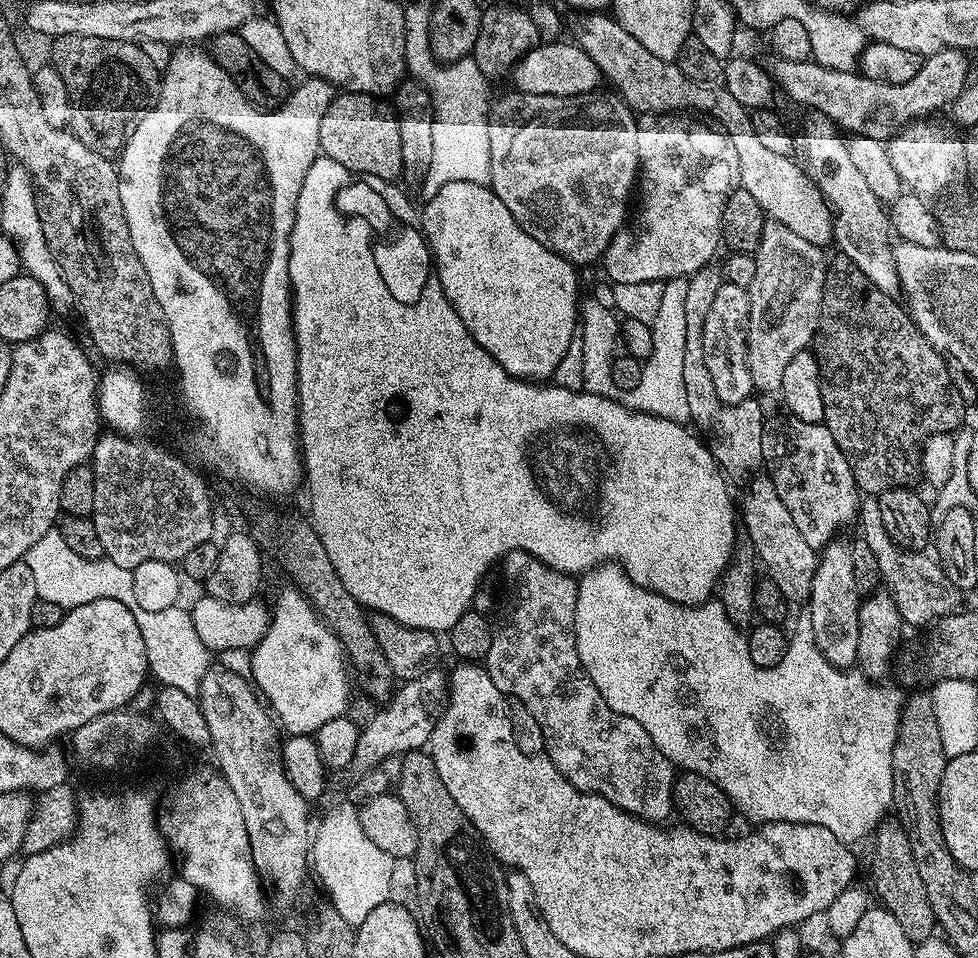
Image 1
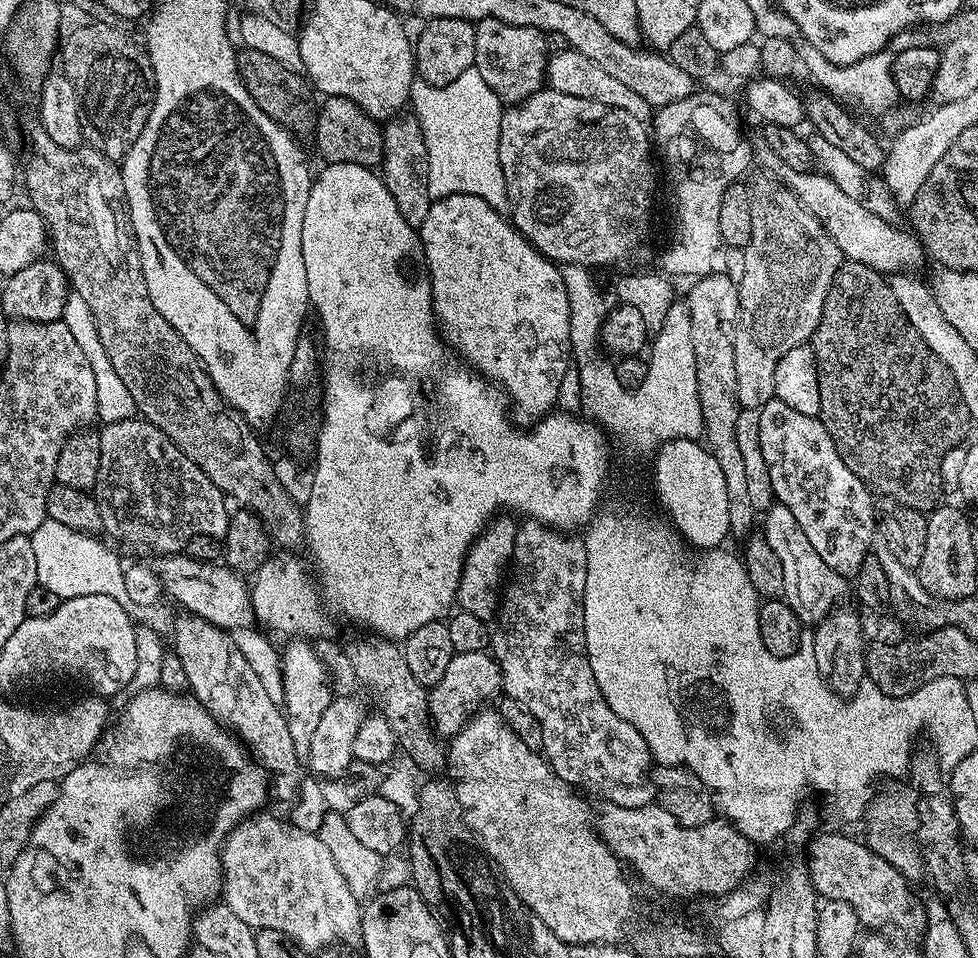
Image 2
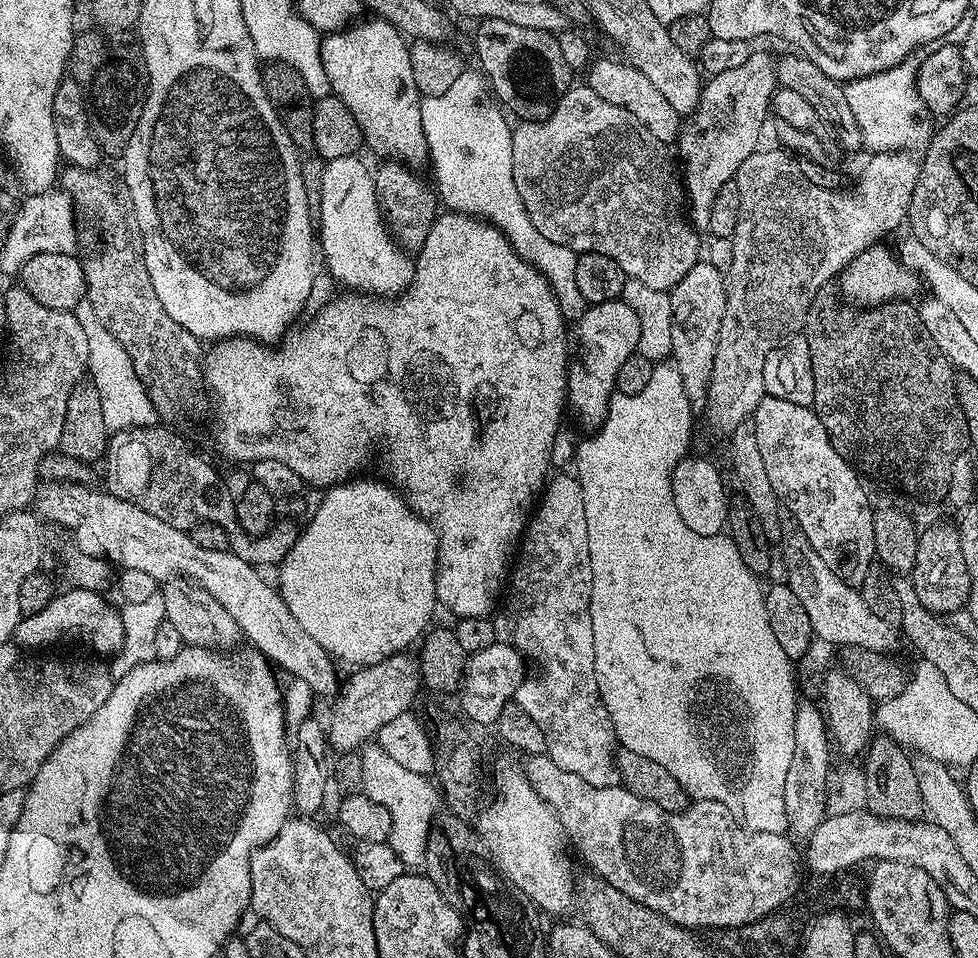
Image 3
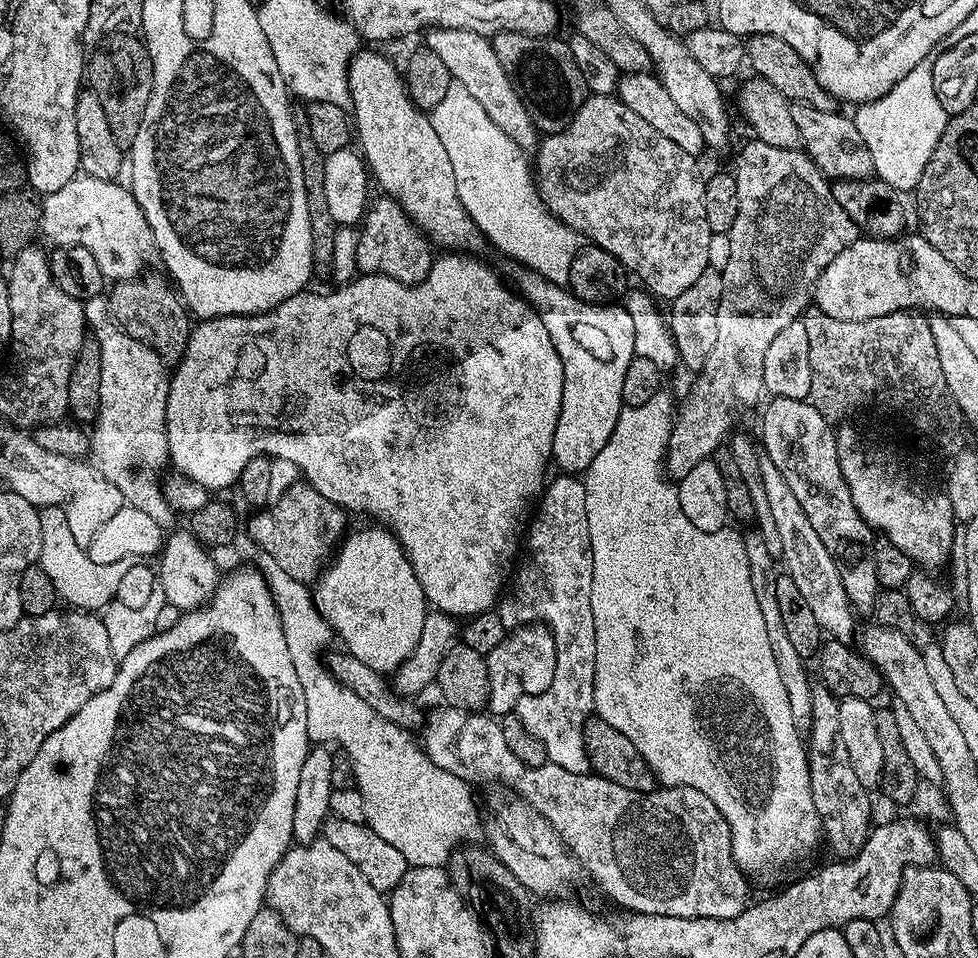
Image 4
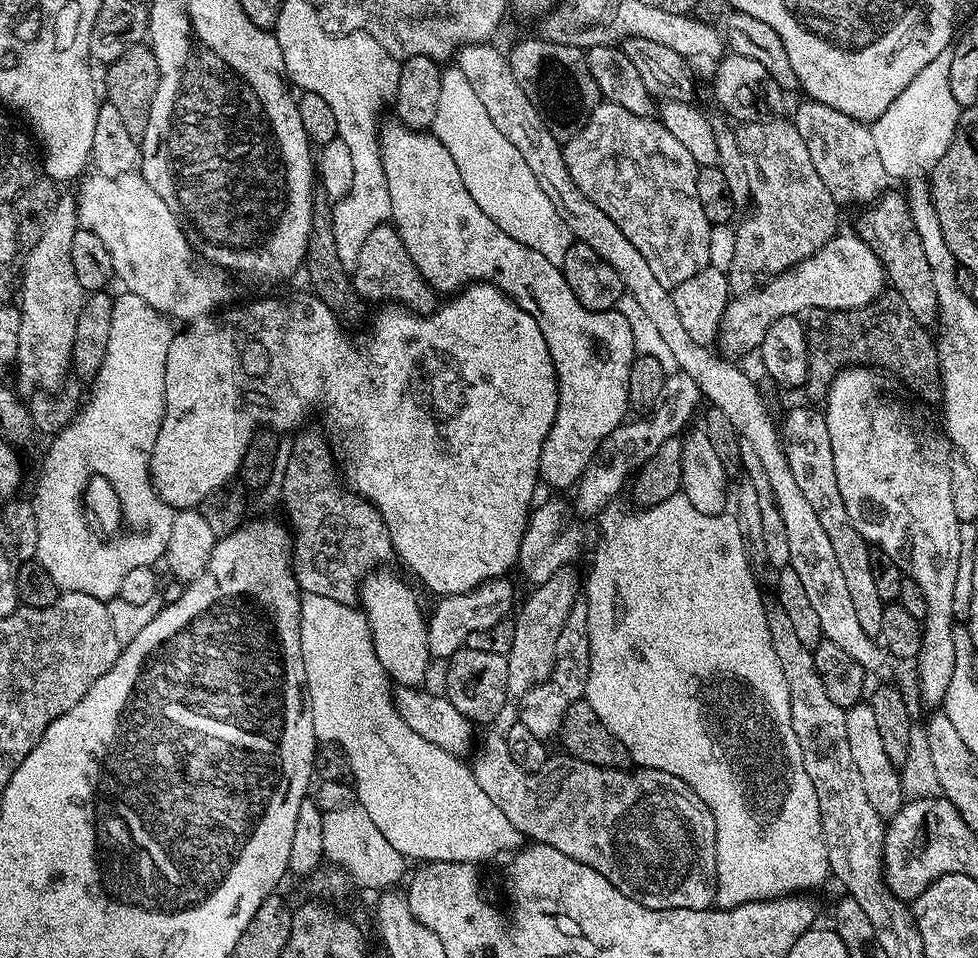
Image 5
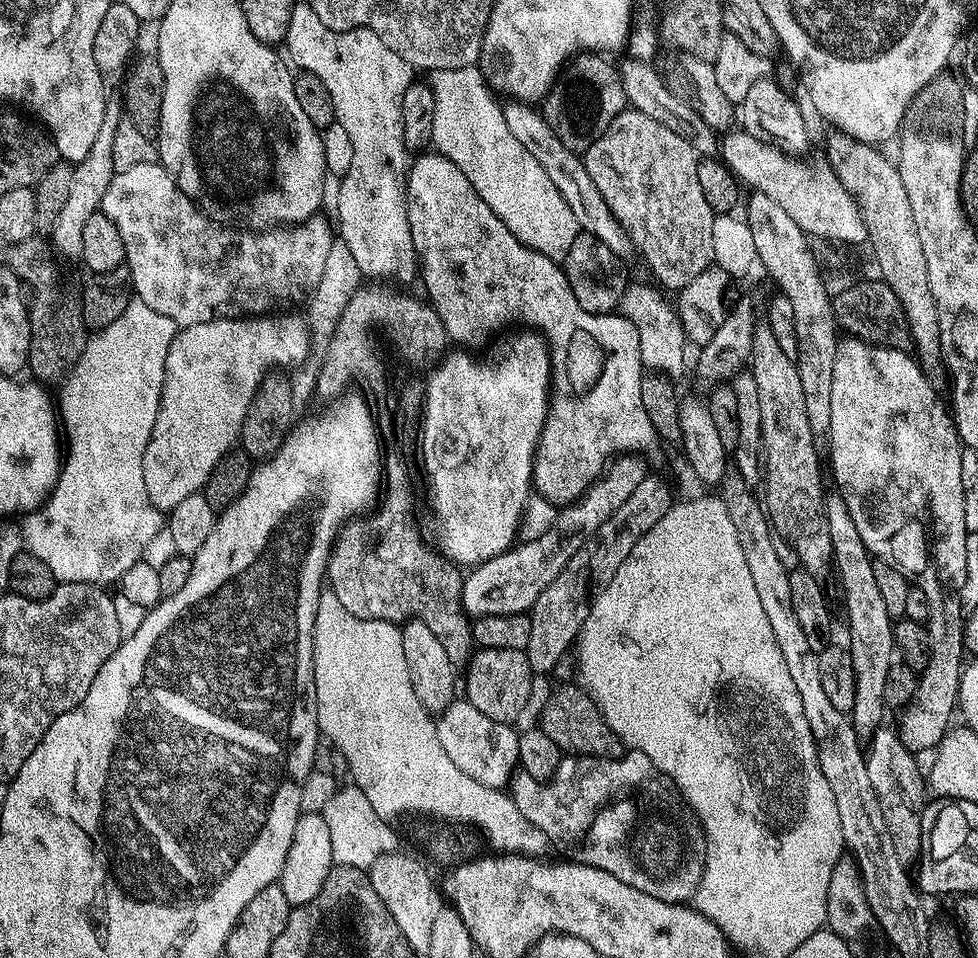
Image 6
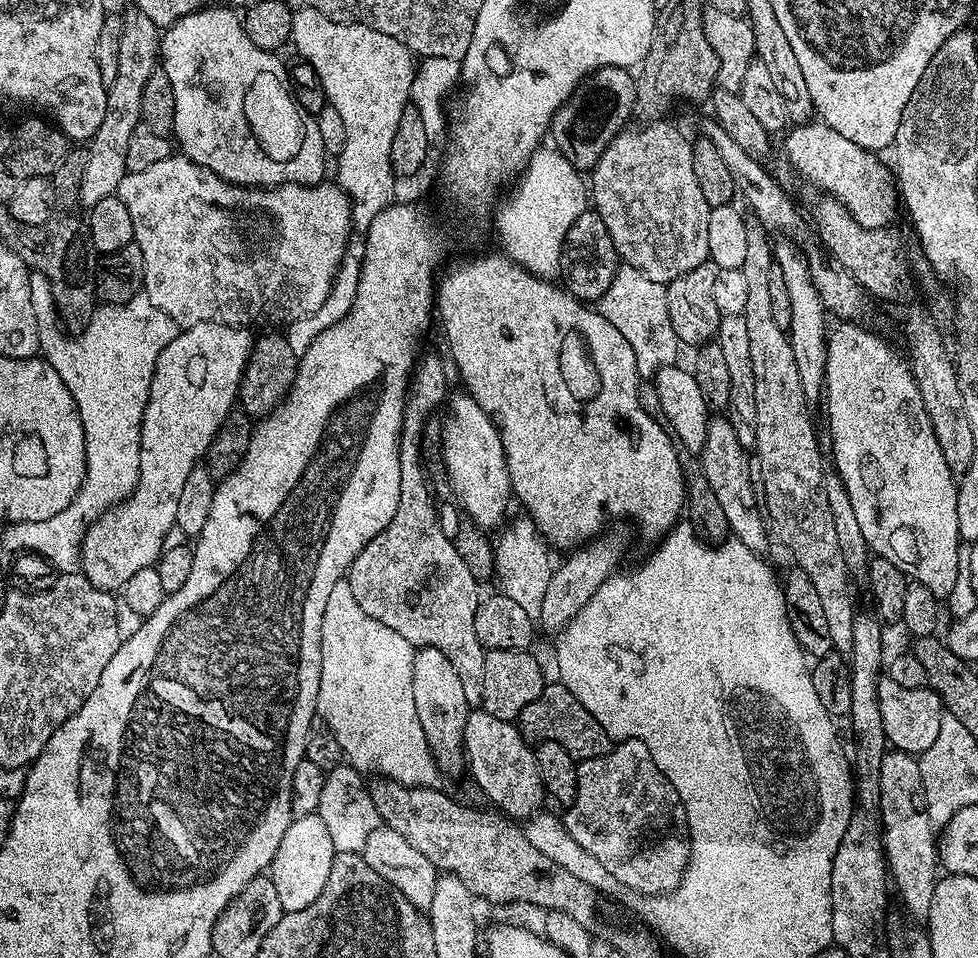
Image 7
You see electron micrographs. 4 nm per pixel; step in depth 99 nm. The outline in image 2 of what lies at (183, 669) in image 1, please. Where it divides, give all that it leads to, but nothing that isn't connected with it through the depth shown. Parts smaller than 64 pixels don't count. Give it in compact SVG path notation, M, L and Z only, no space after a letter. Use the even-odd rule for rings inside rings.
M51 519L44 520L30 539L34 546L34 562L38 562L36 583L39 587L58 594L60 601L88 594L109 595L126 610L126 614L141 625L159 626L163 622L164 616L159 612L159 607L138 606L129 597L123 577L125 565L120 564L119 558L100 541L103 539L83 534Z

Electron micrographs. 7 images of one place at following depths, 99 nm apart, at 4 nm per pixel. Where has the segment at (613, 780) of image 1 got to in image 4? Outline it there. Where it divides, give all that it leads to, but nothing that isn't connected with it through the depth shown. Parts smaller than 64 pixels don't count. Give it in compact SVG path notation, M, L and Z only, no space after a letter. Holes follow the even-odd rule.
M576 474L554 476L547 481L538 501L538 511L526 529L526 543L514 572L516 589L499 601L498 611L505 629L515 630L533 622L543 622L552 632L556 647L554 682L542 694L518 698L514 714L522 726L546 746L548 763L562 766L562 770L586 772L589 767L584 724L594 712L596 661L594 610L590 610L594 558L586 518L584 481Z

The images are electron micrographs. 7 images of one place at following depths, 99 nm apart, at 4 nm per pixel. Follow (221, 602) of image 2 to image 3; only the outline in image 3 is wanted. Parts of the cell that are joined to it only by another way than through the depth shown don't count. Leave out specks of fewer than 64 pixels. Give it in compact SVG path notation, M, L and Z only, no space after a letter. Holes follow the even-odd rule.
M45 483L37 491L34 497L34 508L45 521L53 520L64 528L72 531L72 540L84 551L83 555L88 558L103 558L113 566L121 569L133 567L153 576L157 582L171 580L173 578L185 578L200 584L239 626L241 635L257 651L268 657L275 666L279 666L290 673L293 679L302 680L310 686L315 695L335 697L339 693L340 679L334 666L335 661L328 651L318 645L314 638L310 637L291 614L285 600L279 591L272 587L262 578L261 572L255 565L238 557L231 550L218 551L207 550L193 541L192 536L182 529L175 529L167 525L161 519L146 510L140 509L138 505L124 501L122 498L114 497L107 490L96 489L96 486L75 483Z

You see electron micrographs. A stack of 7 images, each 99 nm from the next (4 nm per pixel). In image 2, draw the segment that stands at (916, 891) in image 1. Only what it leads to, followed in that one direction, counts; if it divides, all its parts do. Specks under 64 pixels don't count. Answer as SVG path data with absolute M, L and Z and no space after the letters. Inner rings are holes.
M884 788L873 791L862 817L864 824L863 843L878 858L886 858L898 874L902 874L909 882L925 879L924 858L920 854L920 843L916 840L918 818L916 817L916 796L911 791L903 792L900 788Z

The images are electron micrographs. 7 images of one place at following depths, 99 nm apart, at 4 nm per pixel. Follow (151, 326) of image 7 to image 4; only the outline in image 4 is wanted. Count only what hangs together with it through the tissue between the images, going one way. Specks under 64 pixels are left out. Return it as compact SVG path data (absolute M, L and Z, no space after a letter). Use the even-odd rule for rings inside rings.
M100 296L83 301L83 305L87 327L96 331L94 338L102 354L100 411L90 432L90 463L118 486L131 507L150 514L153 525L168 524L174 512L164 498L161 477L156 477L169 463L166 398L170 376L166 365L155 350L128 336L108 315L108 305ZM63 508L40 509L42 522L42 550L38 567L50 574L50 582L54 582L54 590L65 605L76 610L103 610L109 603L115 601L118 586L125 577L126 570L133 564L131 559L125 558L118 562L99 564L90 562L87 551L81 548L68 525L68 516Z

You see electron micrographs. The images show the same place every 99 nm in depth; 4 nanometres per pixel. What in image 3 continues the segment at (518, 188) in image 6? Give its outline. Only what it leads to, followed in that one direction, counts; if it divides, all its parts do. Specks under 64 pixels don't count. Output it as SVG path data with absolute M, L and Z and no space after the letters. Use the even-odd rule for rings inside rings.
M465 70L454 82L454 86L446 90L446 94L426 96L421 99L420 109L422 110L422 126L428 143L428 159L430 169L432 168L433 174L436 175L434 191L439 203L445 209L465 212L467 216L479 216L480 219L493 224L508 239L510 246L514 246L518 255L536 267L548 279L548 285L552 287L556 301L560 309L564 311L565 321L575 322L580 319L586 307L582 293L578 291L578 262L576 261L578 253L566 246L558 246L558 242L550 242L550 238L545 238L538 231L538 226L530 222L530 214L522 202L522 194L518 194L518 186L514 186L512 128L504 121L505 113L489 99L489 96L490 92L483 75L476 70L473 72Z

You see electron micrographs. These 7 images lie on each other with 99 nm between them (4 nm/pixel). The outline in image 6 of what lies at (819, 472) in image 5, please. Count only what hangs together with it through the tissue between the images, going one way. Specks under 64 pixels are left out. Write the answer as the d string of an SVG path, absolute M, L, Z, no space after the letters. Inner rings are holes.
M838 494L825 495L824 513L826 526L830 530L832 564L834 572L840 575L840 588L844 591L844 612L848 615L846 651L854 666L854 706L850 719L856 735L861 741L867 742L871 740L872 733L885 723L886 674L890 674L890 666L897 655L894 622L890 614L886 614L885 602L878 590L878 582L874 579L874 557L862 542L862 534L858 534L858 526L854 526L854 518L850 518L846 502Z

